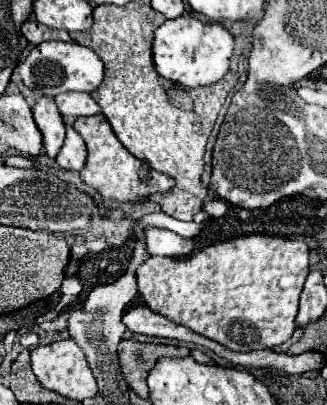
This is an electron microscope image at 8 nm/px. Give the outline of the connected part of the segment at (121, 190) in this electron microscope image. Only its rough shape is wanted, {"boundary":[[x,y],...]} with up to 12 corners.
{"boundary":[[105,115],[73,123],[87,145],[81,179],[141,201],[175,181],[133,157]]}

